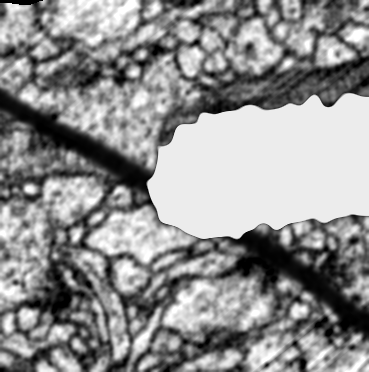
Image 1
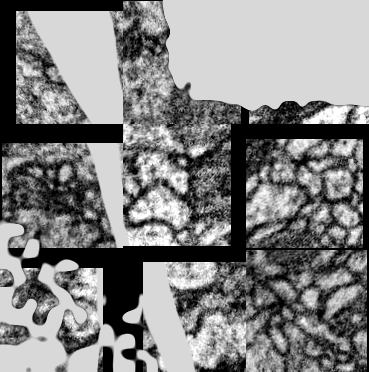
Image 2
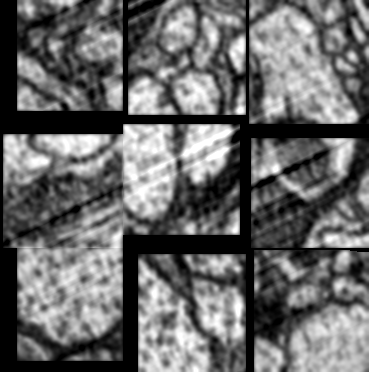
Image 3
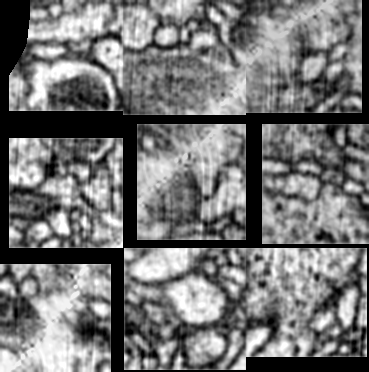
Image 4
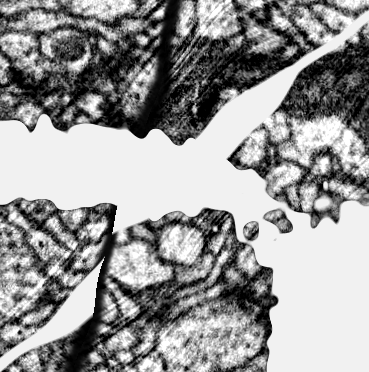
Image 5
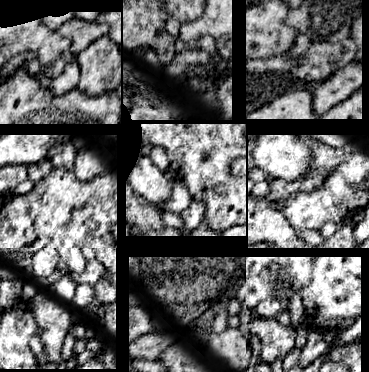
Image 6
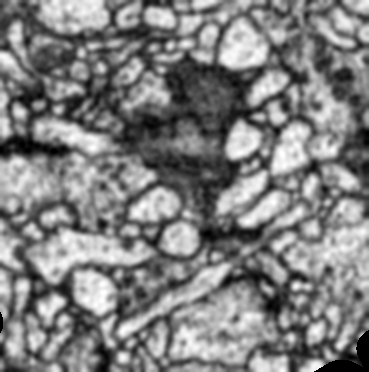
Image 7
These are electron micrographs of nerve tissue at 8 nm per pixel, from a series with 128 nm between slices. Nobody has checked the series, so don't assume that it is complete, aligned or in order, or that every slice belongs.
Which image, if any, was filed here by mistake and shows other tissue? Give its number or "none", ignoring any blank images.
3

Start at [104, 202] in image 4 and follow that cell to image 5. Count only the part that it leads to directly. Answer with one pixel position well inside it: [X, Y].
[322, 167]

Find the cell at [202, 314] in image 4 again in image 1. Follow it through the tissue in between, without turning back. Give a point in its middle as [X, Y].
[131, 280]

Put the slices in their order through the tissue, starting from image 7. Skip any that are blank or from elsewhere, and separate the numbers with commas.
7, 5, 1, 2, 6, 4

